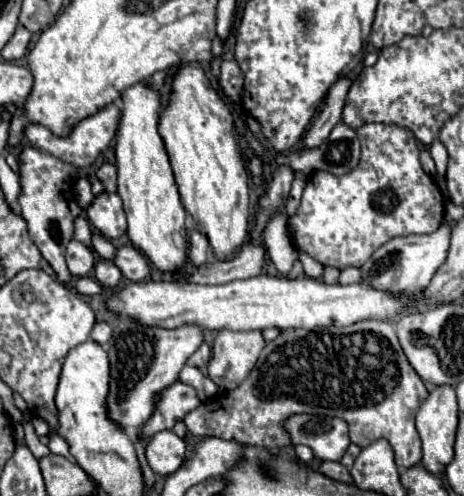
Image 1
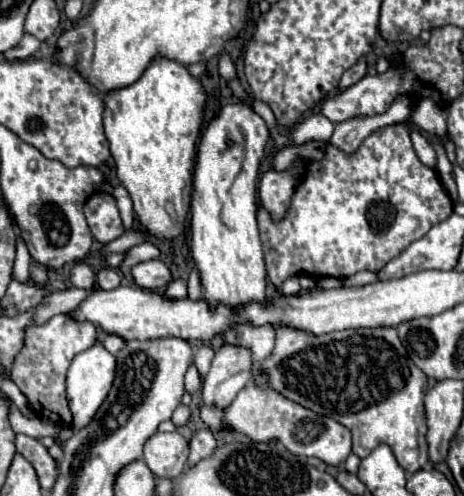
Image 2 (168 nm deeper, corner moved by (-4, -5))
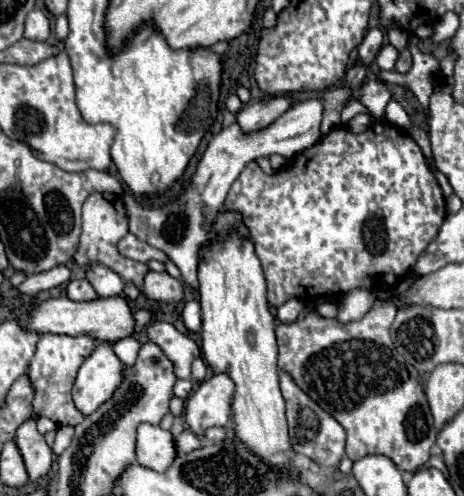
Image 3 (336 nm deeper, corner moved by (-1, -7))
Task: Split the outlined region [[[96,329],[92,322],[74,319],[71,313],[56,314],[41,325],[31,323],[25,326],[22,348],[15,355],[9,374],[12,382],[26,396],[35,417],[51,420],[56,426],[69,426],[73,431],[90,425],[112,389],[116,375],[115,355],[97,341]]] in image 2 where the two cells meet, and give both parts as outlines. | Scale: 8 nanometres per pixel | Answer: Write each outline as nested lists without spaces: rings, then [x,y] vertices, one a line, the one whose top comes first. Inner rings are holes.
[[[71,313],[56,314],[48,322],[25,326],[23,344],[9,371],[10,379],[26,396],[35,417],[46,418],[60,427],[71,427],[72,414],[66,395],[67,370],[74,356],[97,343],[97,326],[74,319]]]
[[[100,342],[74,356],[67,370],[65,383],[69,409],[72,414],[71,428],[73,431],[82,430],[90,425],[96,411],[100,408],[110,389],[112,389],[116,375],[115,355],[110,354]]]

